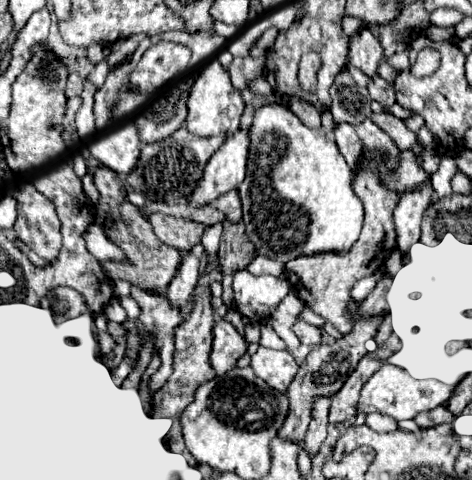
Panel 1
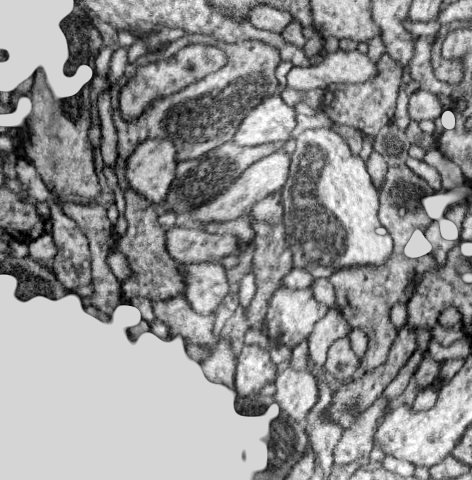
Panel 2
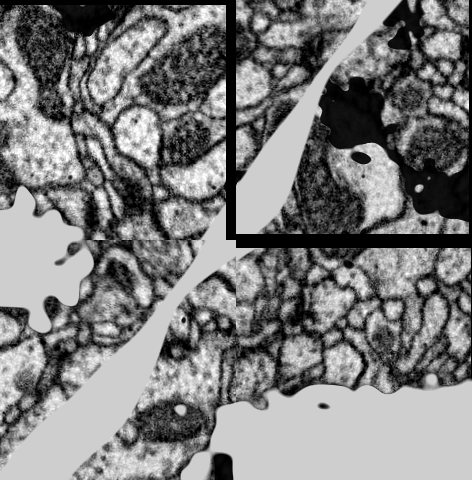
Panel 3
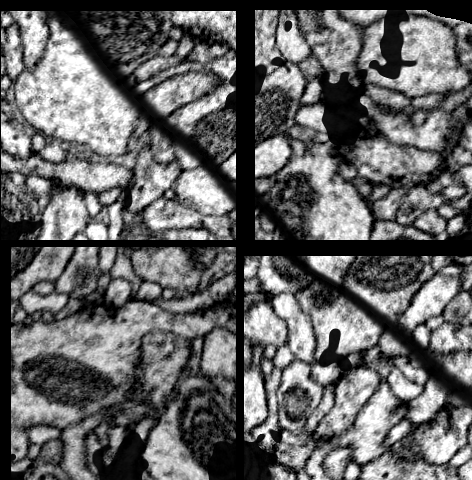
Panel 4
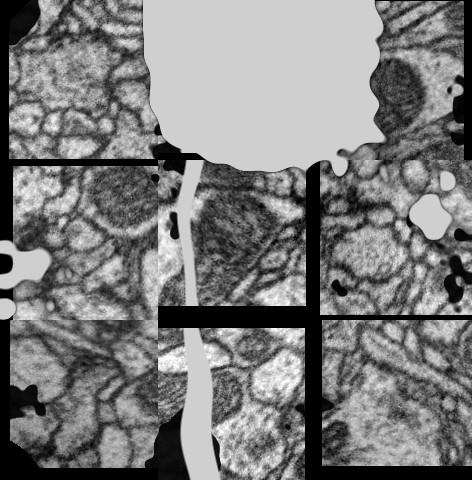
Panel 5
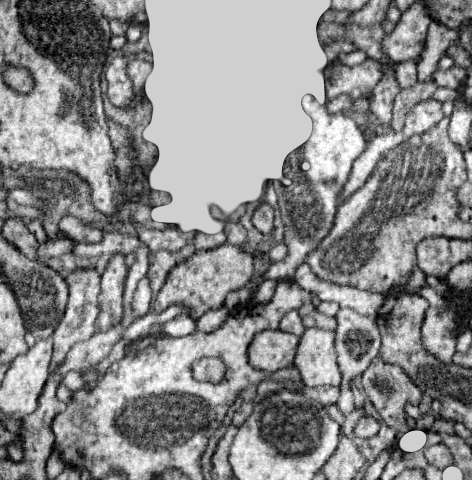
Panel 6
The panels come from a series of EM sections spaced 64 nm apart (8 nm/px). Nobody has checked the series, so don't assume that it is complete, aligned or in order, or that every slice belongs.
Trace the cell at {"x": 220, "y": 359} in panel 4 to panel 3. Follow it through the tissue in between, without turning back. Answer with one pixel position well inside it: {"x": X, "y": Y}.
{"x": 300, "y": 353}

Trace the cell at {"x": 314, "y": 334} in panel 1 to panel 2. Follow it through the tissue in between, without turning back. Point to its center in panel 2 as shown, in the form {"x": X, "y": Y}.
{"x": 342, "y": 361}

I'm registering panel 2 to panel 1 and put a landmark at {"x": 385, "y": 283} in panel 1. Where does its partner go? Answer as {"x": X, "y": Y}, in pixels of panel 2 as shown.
{"x": 418, "y": 309}

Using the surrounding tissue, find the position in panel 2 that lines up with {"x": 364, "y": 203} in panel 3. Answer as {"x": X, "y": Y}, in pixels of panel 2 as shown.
{"x": 346, "y": 227}

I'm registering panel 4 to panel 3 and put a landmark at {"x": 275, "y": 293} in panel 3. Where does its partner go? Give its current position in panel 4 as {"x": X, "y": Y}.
{"x": 221, "y": 277}

